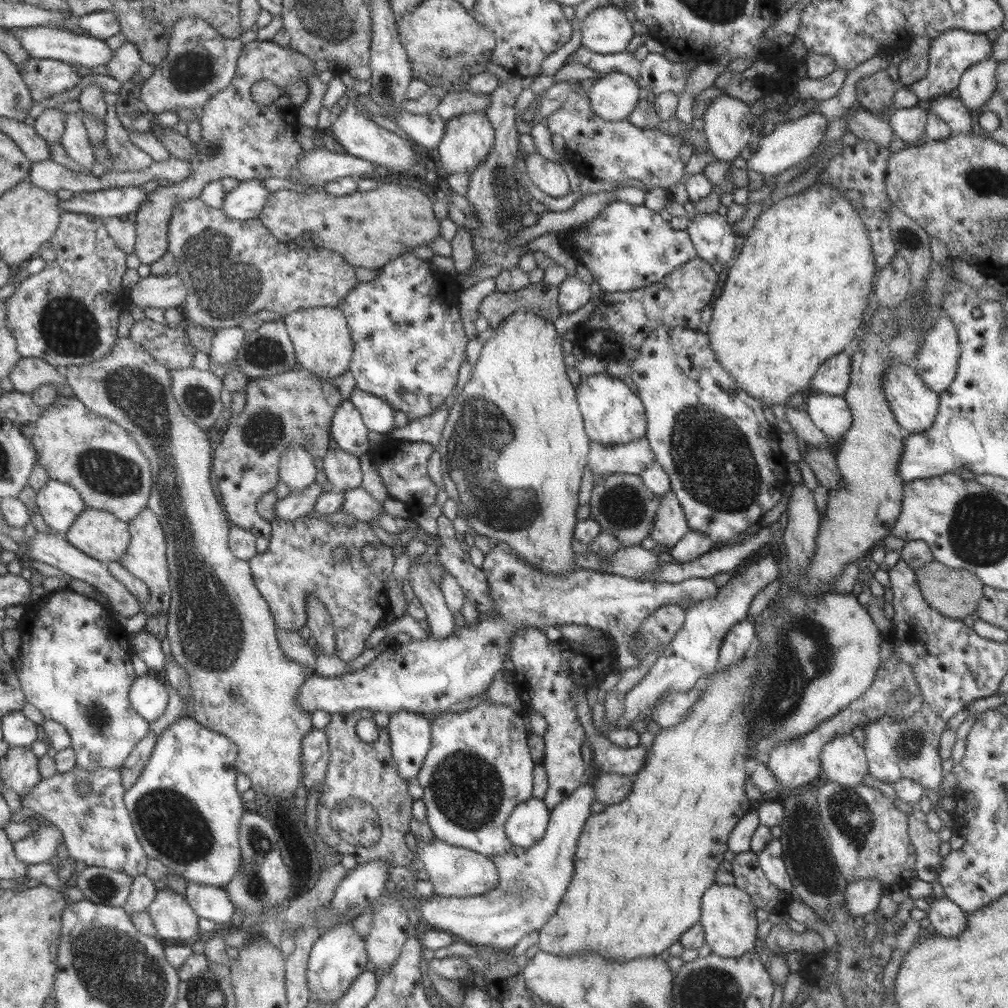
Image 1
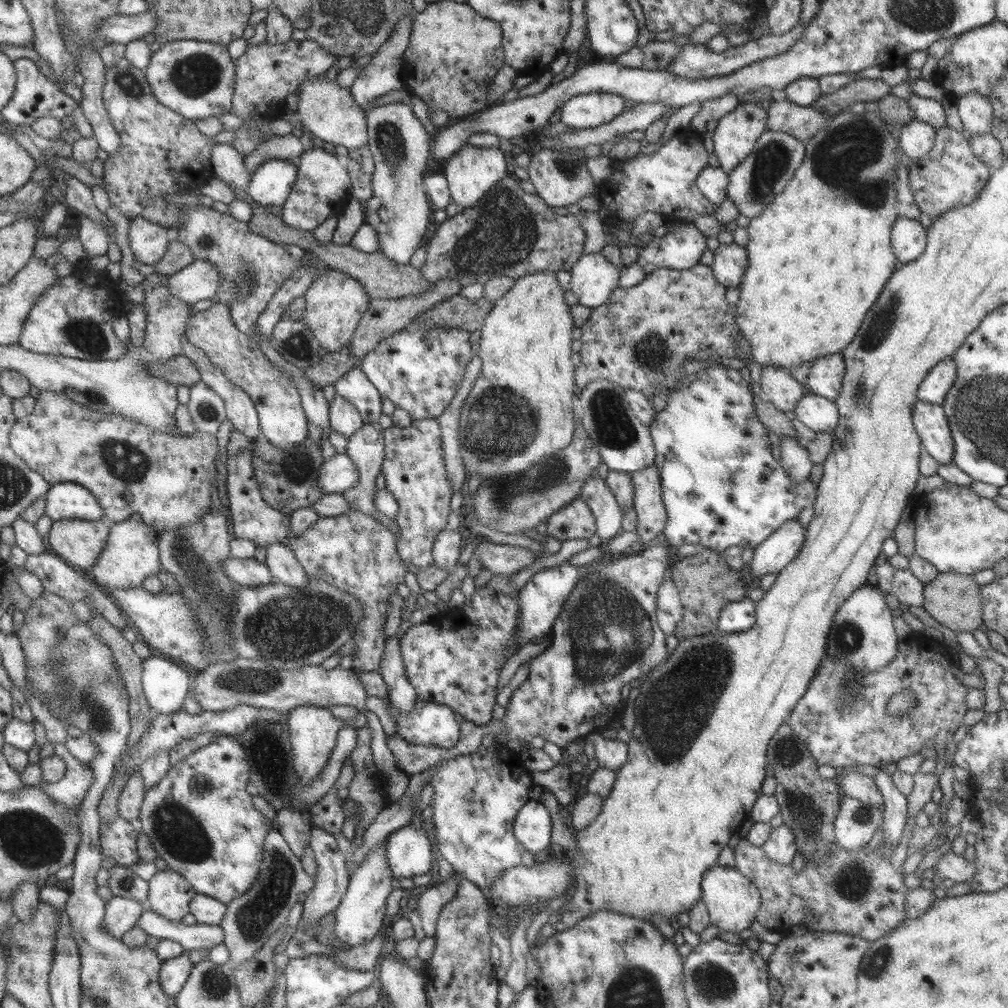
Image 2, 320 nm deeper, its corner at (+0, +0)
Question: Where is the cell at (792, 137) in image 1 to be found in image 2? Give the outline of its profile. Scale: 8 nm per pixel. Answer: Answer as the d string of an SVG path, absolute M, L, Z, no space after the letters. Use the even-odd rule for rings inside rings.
M765 129L755 141L753 150L728 174L726 198L728 198L739 211L741 216L752 219L762 214L763 209L779 194L793 176L795 169L801 164L805 154L804 144L786 132Z

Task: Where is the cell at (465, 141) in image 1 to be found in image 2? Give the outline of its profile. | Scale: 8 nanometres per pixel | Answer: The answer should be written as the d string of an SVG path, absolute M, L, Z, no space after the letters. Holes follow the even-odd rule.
M466 143L448 158L443 168L443 176L446 178L450 192L450 202L454 202L458 209L473 208L496 182L507 175L507 162L502 146L485 148Z

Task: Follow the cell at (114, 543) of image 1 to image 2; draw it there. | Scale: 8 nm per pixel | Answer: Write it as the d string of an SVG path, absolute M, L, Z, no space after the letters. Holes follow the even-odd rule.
M105 517L101 520L61 519L51 523L47 533L50 551L59 555L65 563L78 570L89 569L96 562L100 550L104 547L112 522Z

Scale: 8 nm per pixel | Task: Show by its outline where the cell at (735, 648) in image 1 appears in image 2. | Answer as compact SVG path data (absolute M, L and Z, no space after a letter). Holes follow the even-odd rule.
M747 596L737 602L728 602L719 611L717 630L725 633L738 633L751 628L755 622L754 602Z

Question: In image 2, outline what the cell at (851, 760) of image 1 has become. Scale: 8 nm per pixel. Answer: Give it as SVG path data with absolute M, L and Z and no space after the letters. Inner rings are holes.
M838 771L839 774L835 780L842 796L859 800L862 804L871 805L883 812L883 800L872 778L855 772Z

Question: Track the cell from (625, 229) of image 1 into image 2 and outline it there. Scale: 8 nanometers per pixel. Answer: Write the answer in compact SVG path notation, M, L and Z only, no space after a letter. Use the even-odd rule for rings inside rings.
M692 221L678 222L676 228L663 237L650 239L647 245L639 249L636 263L645 275L661 267L685 270L699 262L703 251L707 249L706 236L695 228Z

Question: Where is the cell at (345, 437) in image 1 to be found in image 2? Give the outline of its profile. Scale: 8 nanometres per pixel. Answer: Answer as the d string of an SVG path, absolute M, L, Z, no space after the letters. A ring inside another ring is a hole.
M337 393L328 402L328 418L331 431L345 438L351 438L351 434L359 430L363 424L359 411Z

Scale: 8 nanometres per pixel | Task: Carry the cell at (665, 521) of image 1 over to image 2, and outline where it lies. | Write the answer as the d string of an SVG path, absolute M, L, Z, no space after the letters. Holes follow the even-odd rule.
M651 463L630 472L633 487L632 508L636 512L637 525L634 530L642 544L659 536L666 523L665 509L661 500L658 468Z

